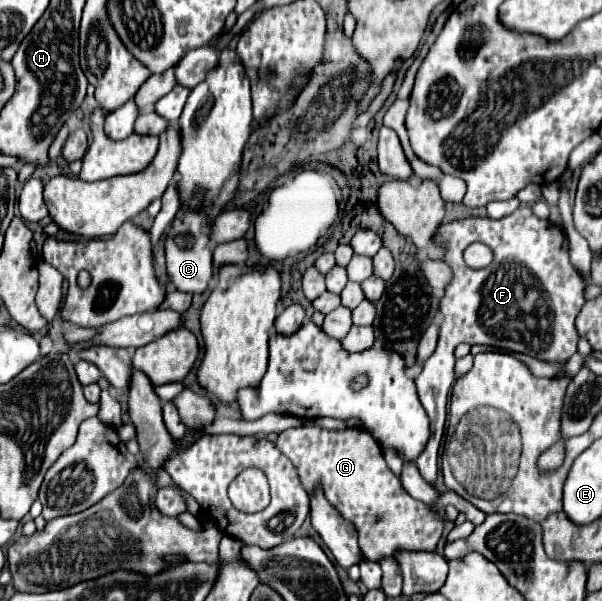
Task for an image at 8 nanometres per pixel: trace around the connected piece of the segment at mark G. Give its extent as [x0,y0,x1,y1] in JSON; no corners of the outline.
[276,424,442,562]

